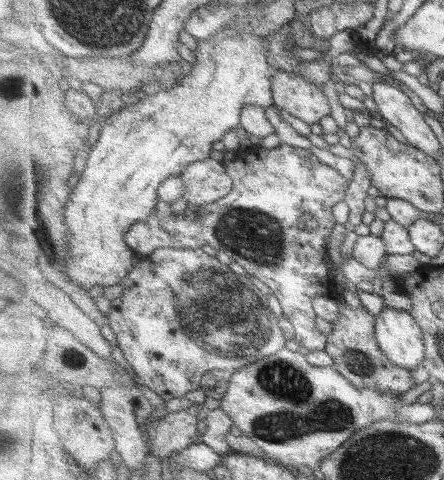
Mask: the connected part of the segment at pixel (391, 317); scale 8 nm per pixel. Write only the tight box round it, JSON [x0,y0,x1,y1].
[377,307,425,372]

